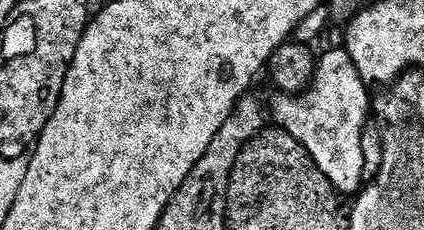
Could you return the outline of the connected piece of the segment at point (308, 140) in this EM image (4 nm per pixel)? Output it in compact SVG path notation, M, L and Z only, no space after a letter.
M343 54L320 55L316 72L308 90L293 97L281 94L276 104L271 104L270 115L276 118L275 126L295 139L303 147L304 152L312 158L316 168L332 184L334 192L341 196L352 197L361 190L360 178L364 175L364 163L360 160L360 146L364 143L364 126L370 123L370 99L364 81L354 69L354 65Z

